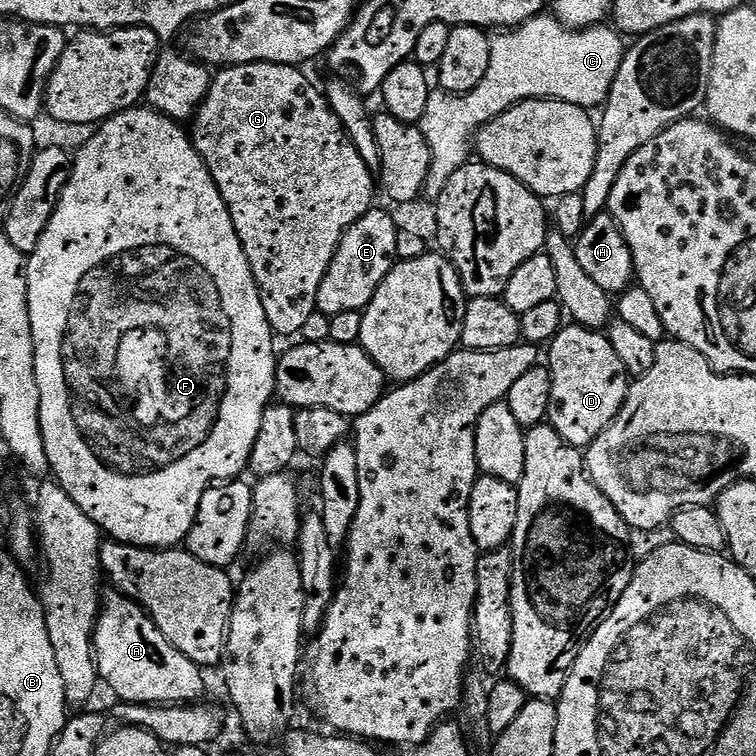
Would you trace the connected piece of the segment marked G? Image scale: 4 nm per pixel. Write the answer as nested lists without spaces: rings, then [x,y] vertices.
[[[233,64],[221,67],[213,75],[210,90],[200,104],[200,109],[190,121],[192,144],[206,162],[218,190],[230,210],[234,230],[242,242],[242,250],[250,262],[250,270],[256,279],[258,294],[262,298],[262,310],[266,310],[266,318],[277,337],[292,335],[295,337],[302,330],[302,326],[306,326],[310,314],[316,312],[318,290],[322,286],[322,278],[326,278],[326,270],[340,245],[340,239],[347,228],[354,226],[354,222],[358,218],[362,218],[373,208],[375,200],[372,199],[375,198],[376,192],[378,196],[378,184],[374,175],[363,162],[361,154],[358,154],[358,150],[352,144],[342,122],[332,112],[325,93],[319,87],[316,89],[300,72],[303,71],[291,64]]]

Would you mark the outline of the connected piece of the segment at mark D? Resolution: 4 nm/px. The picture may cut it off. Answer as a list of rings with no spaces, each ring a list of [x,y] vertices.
[[[565,326],[546,348],[546,367],[552,376],[547,423],[570,448],[587,450],[614,422],[628,397],[630,377],[614,354],[603,331]]]

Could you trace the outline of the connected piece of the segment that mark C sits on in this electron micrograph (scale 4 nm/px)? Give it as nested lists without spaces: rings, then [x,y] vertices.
[[[541,14],[521,24],[519,28],[501,31],[491,37],[490,66],[486,66],[486,78],[469,92],[446,92],[433,90],[426,98],[426,111],[419,122],[420,133],[430,146],[430,174],[424,183],[423,195],[435,198],[442,194],[446,182],[463,164],[469,163],[474,152],[474,141],[481,127],[498,118],[508,108],[521,104],[523,100],[565,100],[579,108],[599,109],[614,86],[614,78],[620,69],[621,33],[612,26],[589,26],[567,28],[555,15]]]

